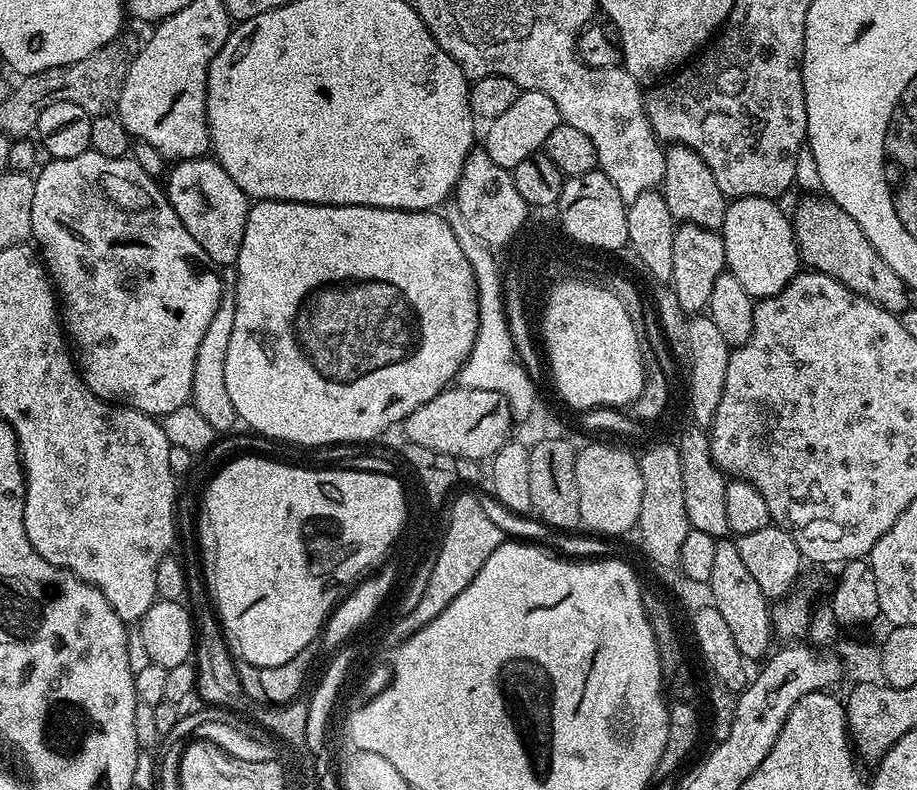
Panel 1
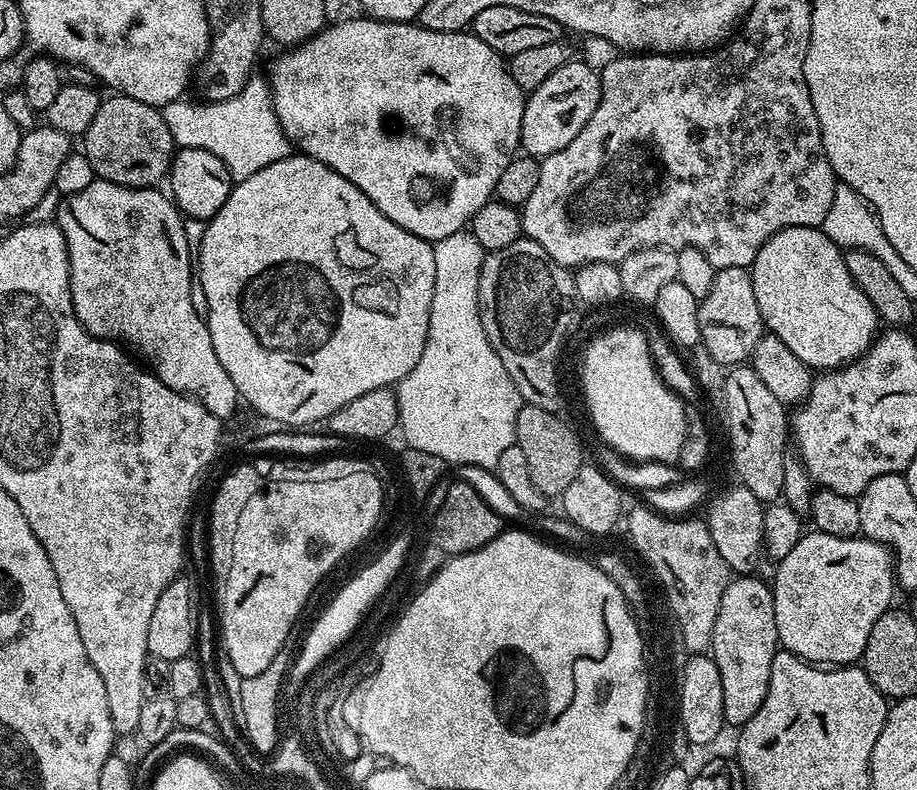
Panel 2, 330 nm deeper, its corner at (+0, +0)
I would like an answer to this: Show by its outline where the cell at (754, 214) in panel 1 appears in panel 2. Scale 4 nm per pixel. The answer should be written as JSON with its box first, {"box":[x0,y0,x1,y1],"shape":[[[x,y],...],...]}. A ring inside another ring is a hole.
{"box":[750,228,878,370],"shape":[[[784,228],[778,234],[774,234],[758,250],[758,258],[754,258],[750,271],[754,282],[754,298],[758,298],[758,310],[764,319],[765,329],[771,335],[782,338],[782,342],[786,342],[786,346],[790,346],[790,351],[798,354],[798,358],[802,358],[802,362],[808,368],[813,370],[842,368],[844,365],[858,359],[876,339],[878,335],[878,327],[876,328],[878,317],[874,306],[870,306],[870,298],[866,298],[866,294],[862,294],[862,290],[858,290],[854,278],[850,278],[850,270],[846,270],[844,252],[834,242],[830,242],[830,238],[820,228]]]}

